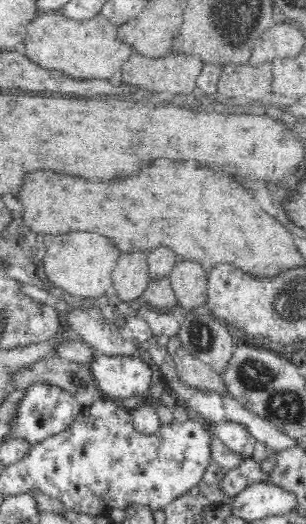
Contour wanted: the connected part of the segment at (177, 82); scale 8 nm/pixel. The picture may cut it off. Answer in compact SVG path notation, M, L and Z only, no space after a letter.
M133 49L128 61L122 65L121 82L149 92L168 91L177 96L190 99L204 64L202 57L197 54L186 55L186 53L180 53L172 49L163 57L147 57L140 51Z

